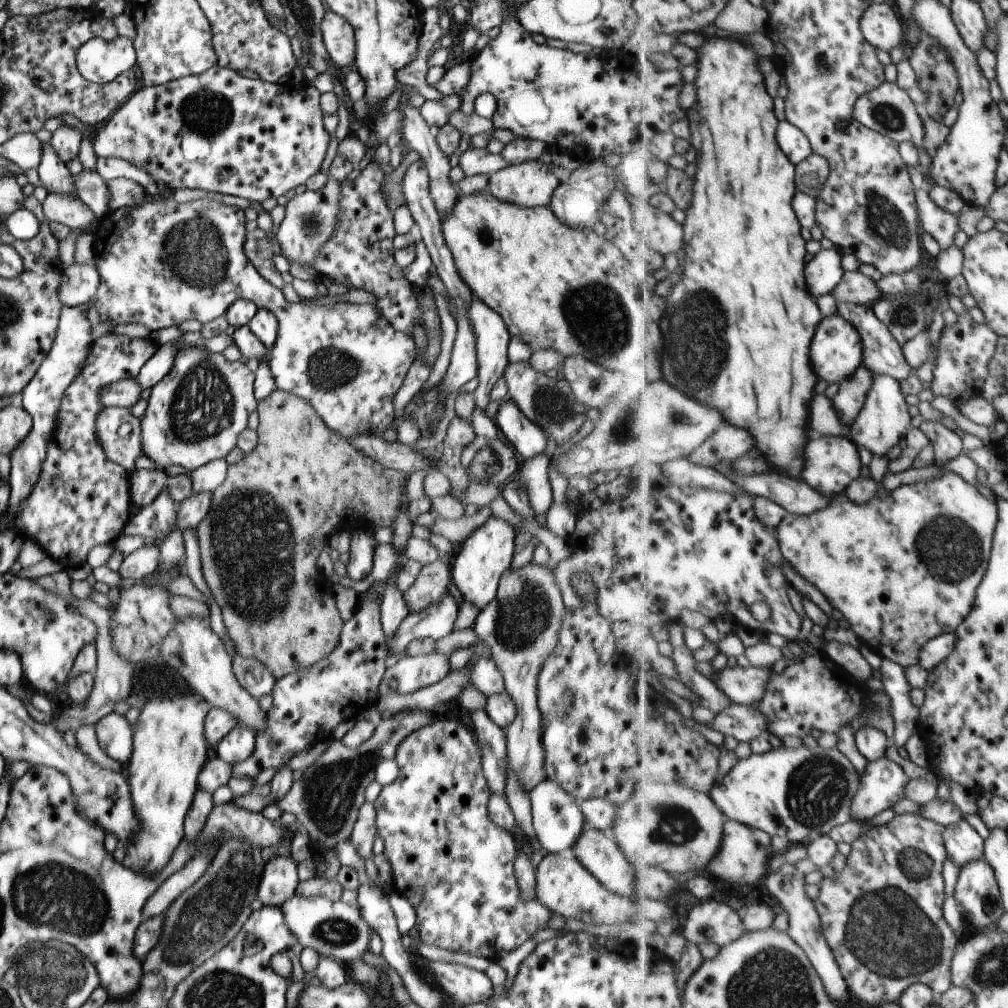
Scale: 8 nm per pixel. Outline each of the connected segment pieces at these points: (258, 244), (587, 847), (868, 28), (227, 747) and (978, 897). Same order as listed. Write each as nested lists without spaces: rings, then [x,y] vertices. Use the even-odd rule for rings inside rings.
[[[248,234],[242,244],[242,251],[245,258],[253,265],[257,274],[262,276],[267,282],[281,289],[283,280],[280,273],[275,270],[272,262],[271,244],[265,238],[255,239]]]
[[[584,825],[579,838],[571,843],[568,854],[574,856],[609,892],[621,895],[625,900],[641,900],[636,898],[632,889],[634,870],[607,832]]]
[[[870,3],[862,18],[862,31],[875,48],[887,53],[903,42],[903,26],[889,4]]]
[[[235,724],[216,744],[215,756],[230,765],[249,758],[254,749],[254,735],[248,728]]]
[[[985,859],[970,862],[963,868],[955,897],[963,905],[968,922],[976,932],[983,932],[991,926],[997,926],[1000,918],[1006,913],[994,868]]]

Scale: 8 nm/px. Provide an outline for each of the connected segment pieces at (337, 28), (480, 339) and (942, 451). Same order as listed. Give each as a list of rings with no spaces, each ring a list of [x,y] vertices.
[[[324,12],[320,20],[320,35],[333,66],[347,68],[355,56],[353,27],[338,14]]]
[[[472,294],[466,313],[474,334],[476,376],[478,378],[477,387],[472,393],[476,407],[484,413],[484,406],[489,402],[491,387],[502,376],[502,371],[507,366],[508,360],[505,351],[509,349],[512,338],[506,329],[503,319],[486,304],[483,304],[481,300],[473,297]]]
[[[923,421],[919,427],[931,439],[935,450],[934,464],[945,466],[950,460],[965,453],[961,436],[943,426],[940,421]]]

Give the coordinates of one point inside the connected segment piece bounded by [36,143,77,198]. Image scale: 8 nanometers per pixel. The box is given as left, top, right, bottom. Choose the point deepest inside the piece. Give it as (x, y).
(53, 175)

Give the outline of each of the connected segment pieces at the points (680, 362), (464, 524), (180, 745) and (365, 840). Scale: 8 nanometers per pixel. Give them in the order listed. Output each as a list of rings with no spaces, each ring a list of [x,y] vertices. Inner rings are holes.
[[[728,34],[725,39],[711,39],[706,35],[706,43],[697,48],[698,60],[695,62],[698,72],[695,78],[697,90],[697,104],[691,106],[689,114],[701,114],[701,116],[689,116],[689,124],[693,130],[692,140],[699,152],[699,172],[697,172],[697,186],[695,186],[695,200],[691,210],[687,212],[687,220],[684,224],[685,243],[683,248],[685,255],[685,272],[681,281],[675,285],[661,286],[659,318],[661,328],[656,326],[658,351],[655,373],[663,377],[667,382],[678,388],[683,394],[692,399],[702,401],[703,404],[715,406],[727,416],[729,424],[735,424],[739,428],[747,428],[755,440],[757,448],[765,454],[763,458],[773,462],[779,470],[793,478],[803,478],[805,470],[805,446],[807,446],[807,424],[809,424],[809,412],[811,412],[811,400],[815,396],[817,388],[817,374],[811,368],[811,342],[817,332],[817,326],[823,320],[823,314],[817,306],[817,300],[807,290],[805,280],[807,260],[807,248],[805,238],[801,236],[800,220],[795,216],[794,198],[798,187],[796,184],[796,164],[786,155],[786,152],[778,143],[778,126],[780,120],[775,112],[774,97],[768,91],[766,75],[761,74],[757,60],[759,57],[751,47],[746,47],[734,36]]]
[[[478,508],[477,512],[470,518],[459,517],[457,520],[446,521],[436,516],[434,511],[430,511],[431,516],[435,519],[433,528],[430,532],[443,538],[447,538],[451,545],[455,547],[463,542],[472,530],[475,530],[482,522],[485,522],[491,513],[488,508]]]
[[[193,693],[153,698],[143,705],[136,722],[131,726],[132,753],[124,767],[124,774],[128,782],[132,807],[135,808],[136,819],[141,822],[141,828],[135,834],[135,840],[125,850],[125,856],[121,862],[124,867],[131,868],[135,872],[147,872],[147,874],[157,872],[166,866],[174,848],[183,838],[184,816],[198,788],[197,775],[206,762],[204,718],[207,711]]]
[[[364,801],[359,807],[357,818],[353,824],[349,842],[354,846],[356,854],[365,860],[371,856],[371,844],[376,832],[376,812],[372,802]]]

